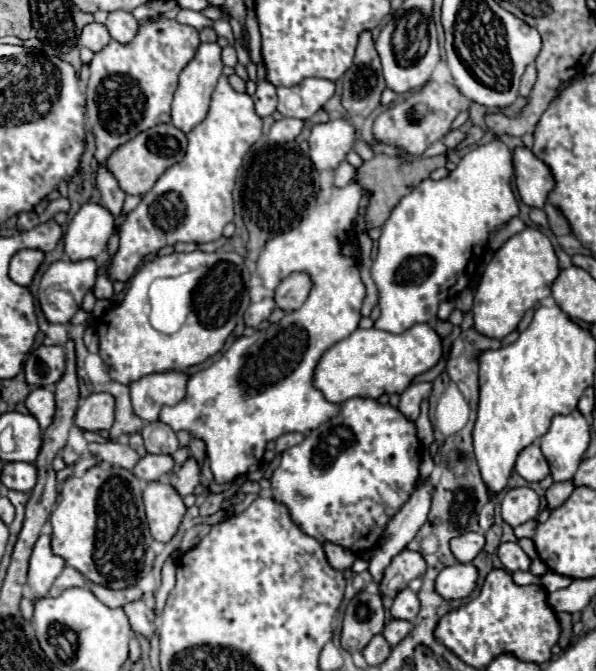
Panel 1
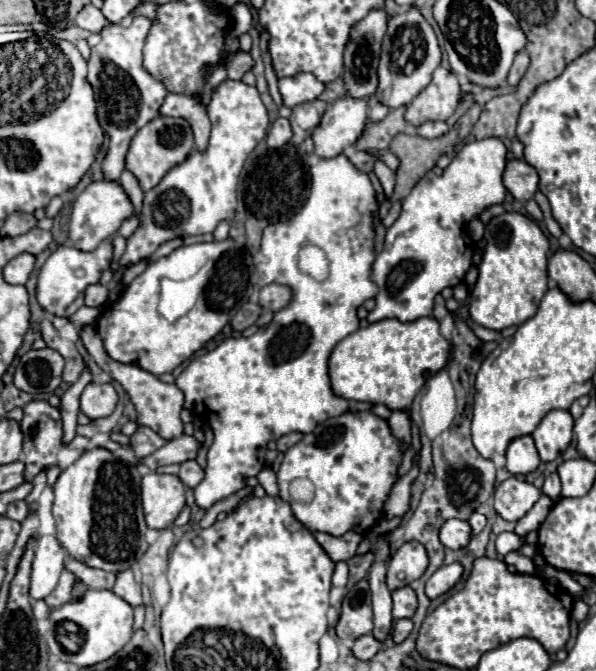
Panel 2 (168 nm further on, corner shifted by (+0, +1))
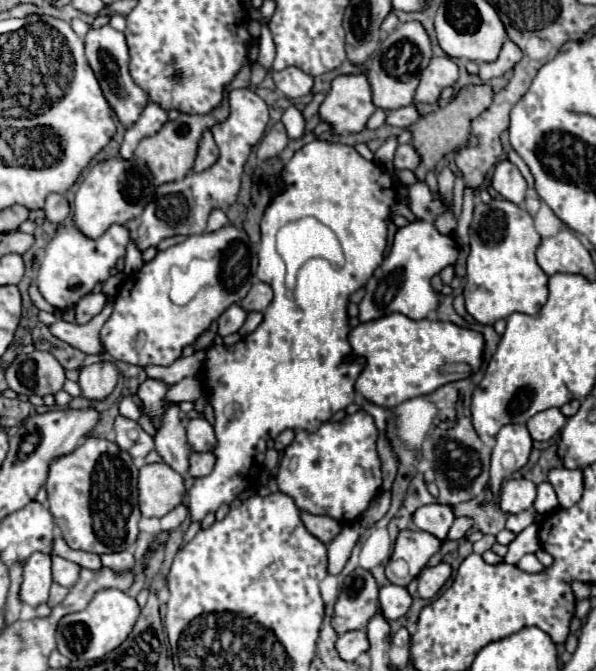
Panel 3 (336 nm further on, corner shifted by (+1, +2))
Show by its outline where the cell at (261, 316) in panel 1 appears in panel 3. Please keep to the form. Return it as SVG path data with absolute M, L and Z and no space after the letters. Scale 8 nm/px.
M239 305L227 307L221 313L221 317L217 319L217 333L221 337L227 337L231 333L237 333L239 327L245 323L245 317L247 317L247 313L243 311L243 307L239 307Z

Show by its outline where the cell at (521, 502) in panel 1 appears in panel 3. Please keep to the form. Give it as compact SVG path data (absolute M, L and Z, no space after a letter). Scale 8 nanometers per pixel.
M509 479L501 489L501 511L521 513L533 507L535 483L529 479Z

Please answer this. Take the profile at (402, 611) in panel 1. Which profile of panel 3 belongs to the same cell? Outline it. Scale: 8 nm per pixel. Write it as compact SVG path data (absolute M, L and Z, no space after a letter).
M387 583L379 589L379 609L387 621L395 621L407 613L411 607L411 595L405 587Z

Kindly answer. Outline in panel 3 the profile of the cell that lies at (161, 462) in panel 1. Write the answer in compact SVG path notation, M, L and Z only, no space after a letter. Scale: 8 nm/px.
M205 417L189 421L187 437L189 437L189 443L191 443L193 451L213 451L213 447L217 445L213 425Z

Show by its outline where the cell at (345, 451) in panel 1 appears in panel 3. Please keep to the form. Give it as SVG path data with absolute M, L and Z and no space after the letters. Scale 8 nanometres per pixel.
M365 411L347 415L339 423L323 423L317 431L297 431L279 463L279 491L293 497L301 511L331 515L339 523L353 523L375 499L381 487L381 467L375 451L377 427Z

